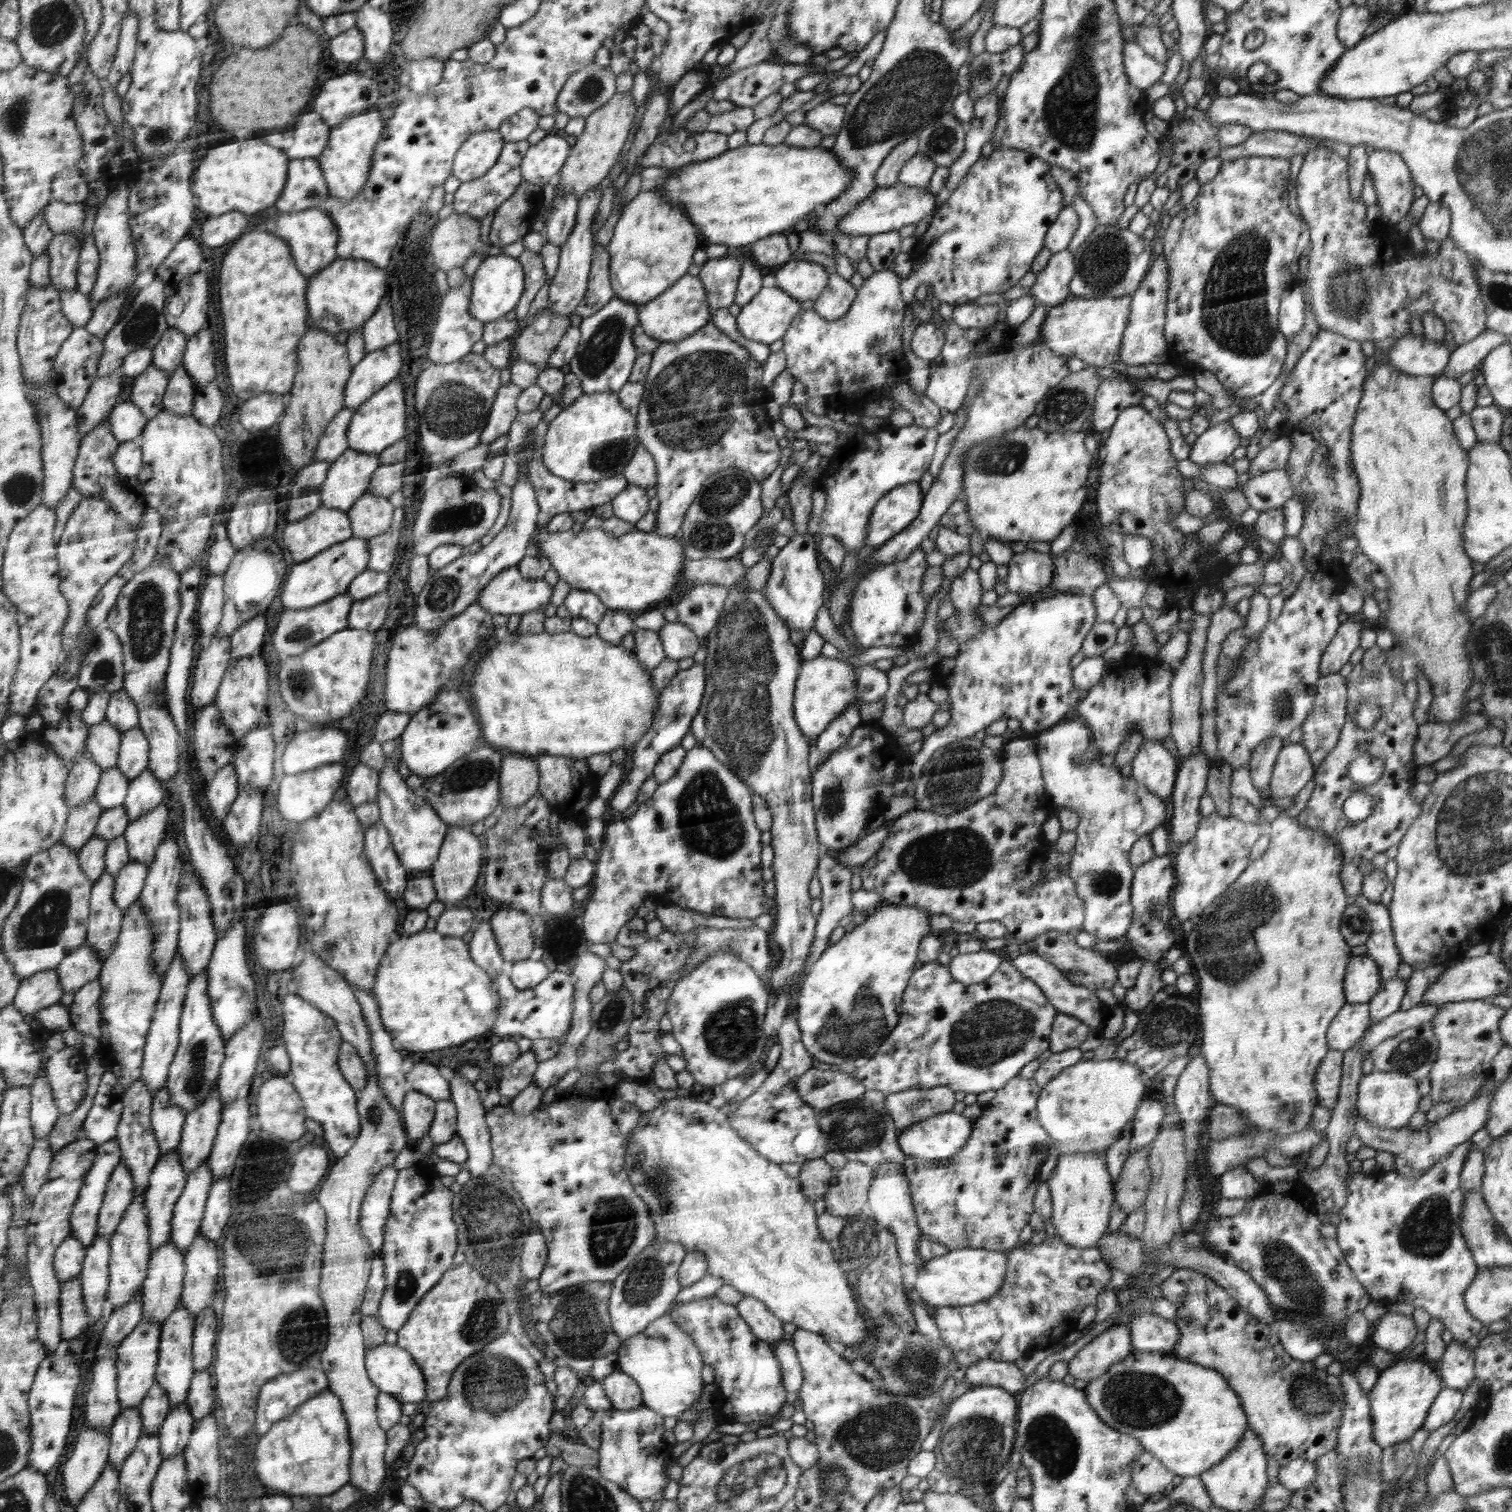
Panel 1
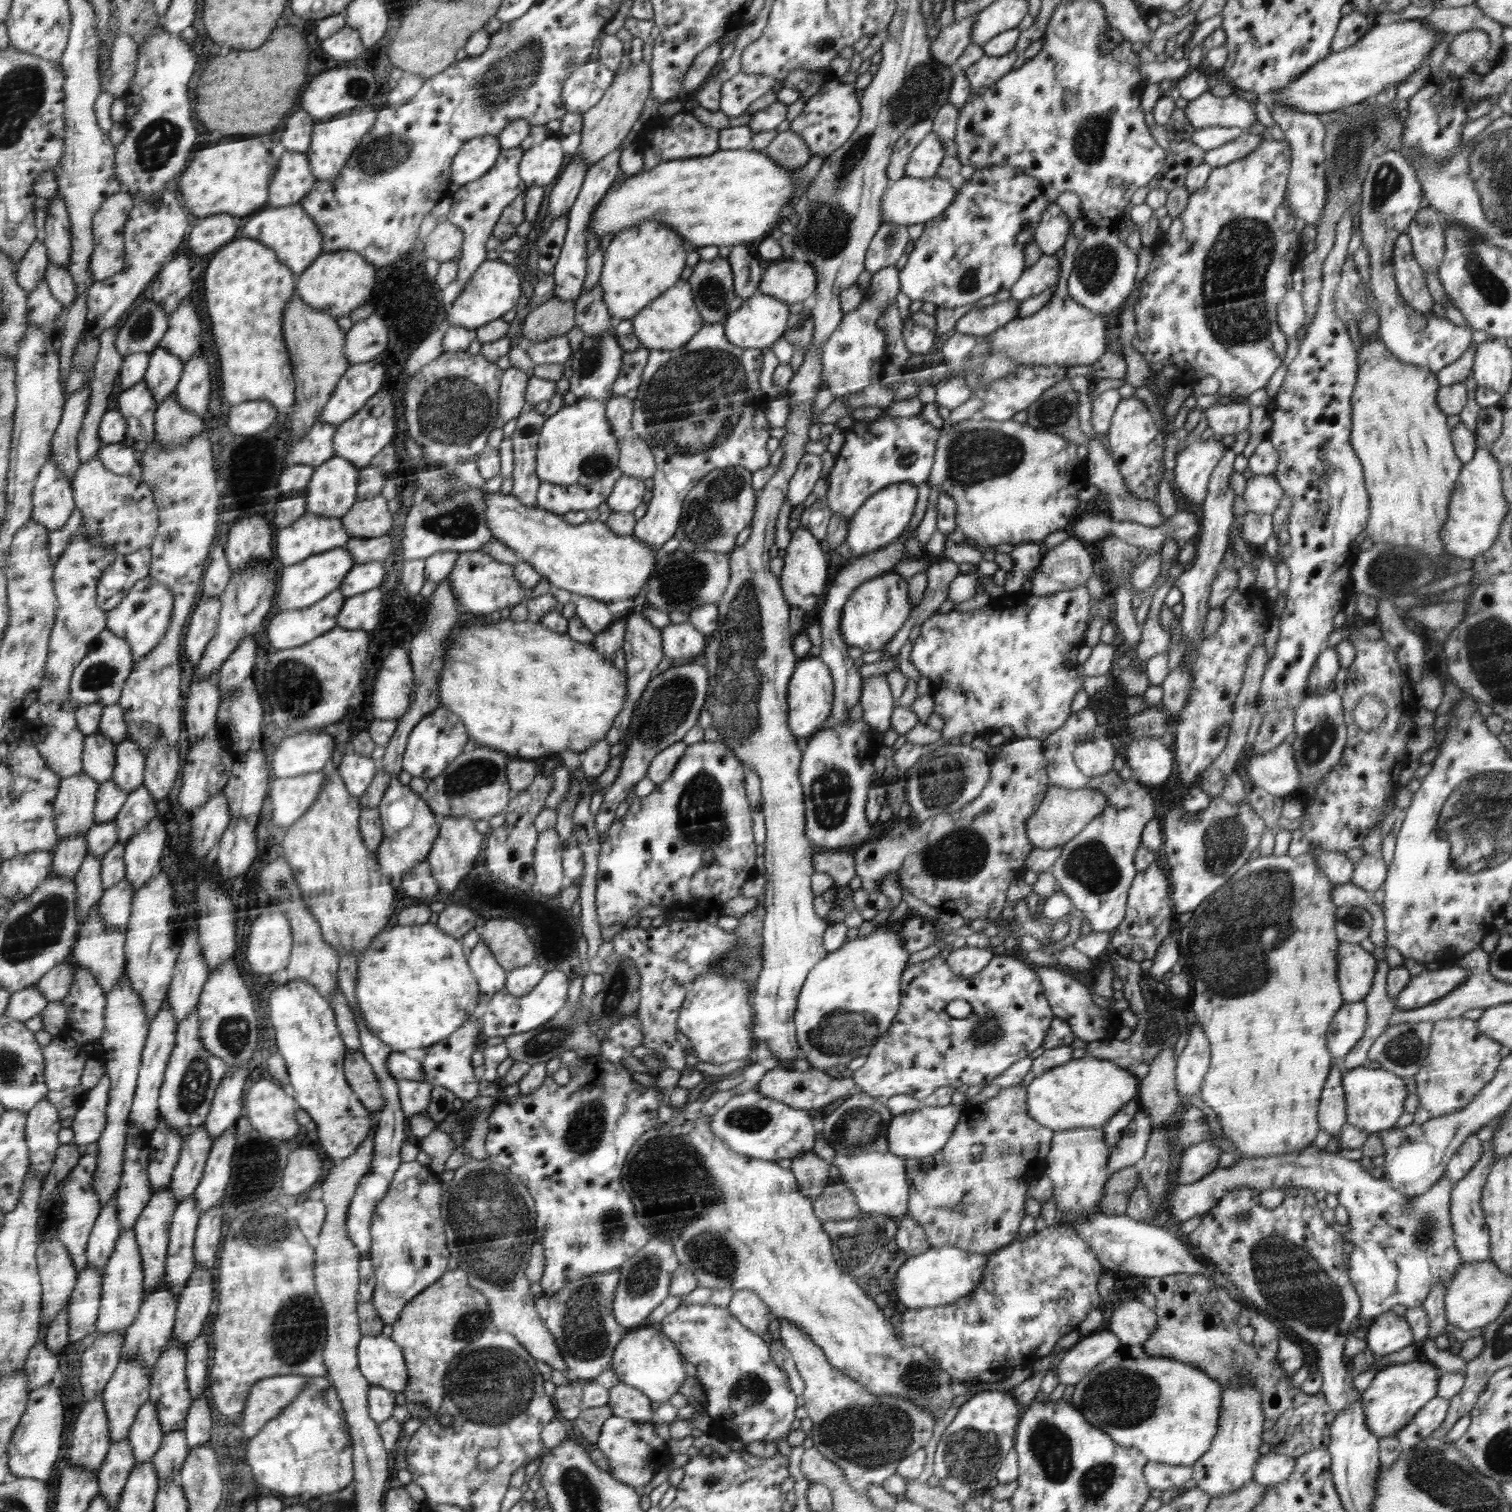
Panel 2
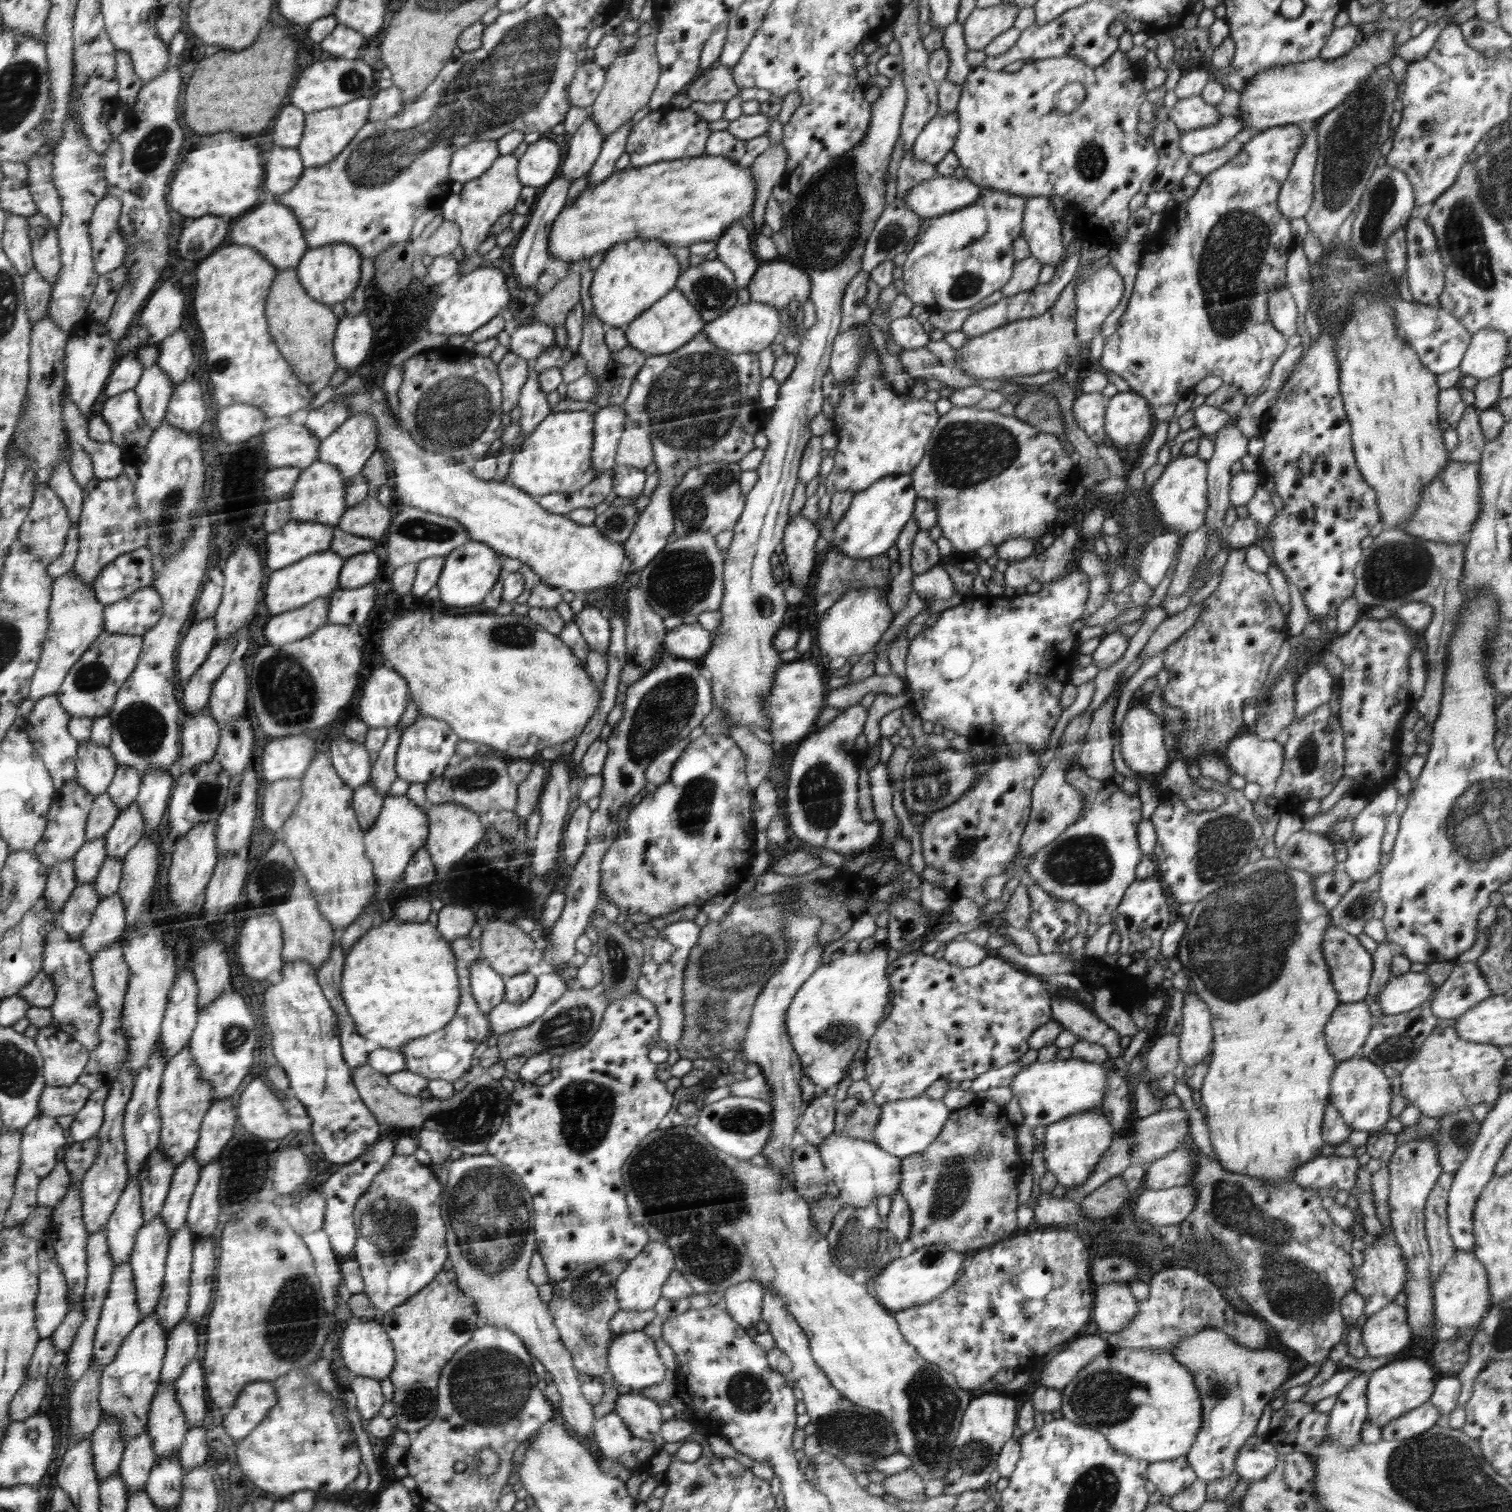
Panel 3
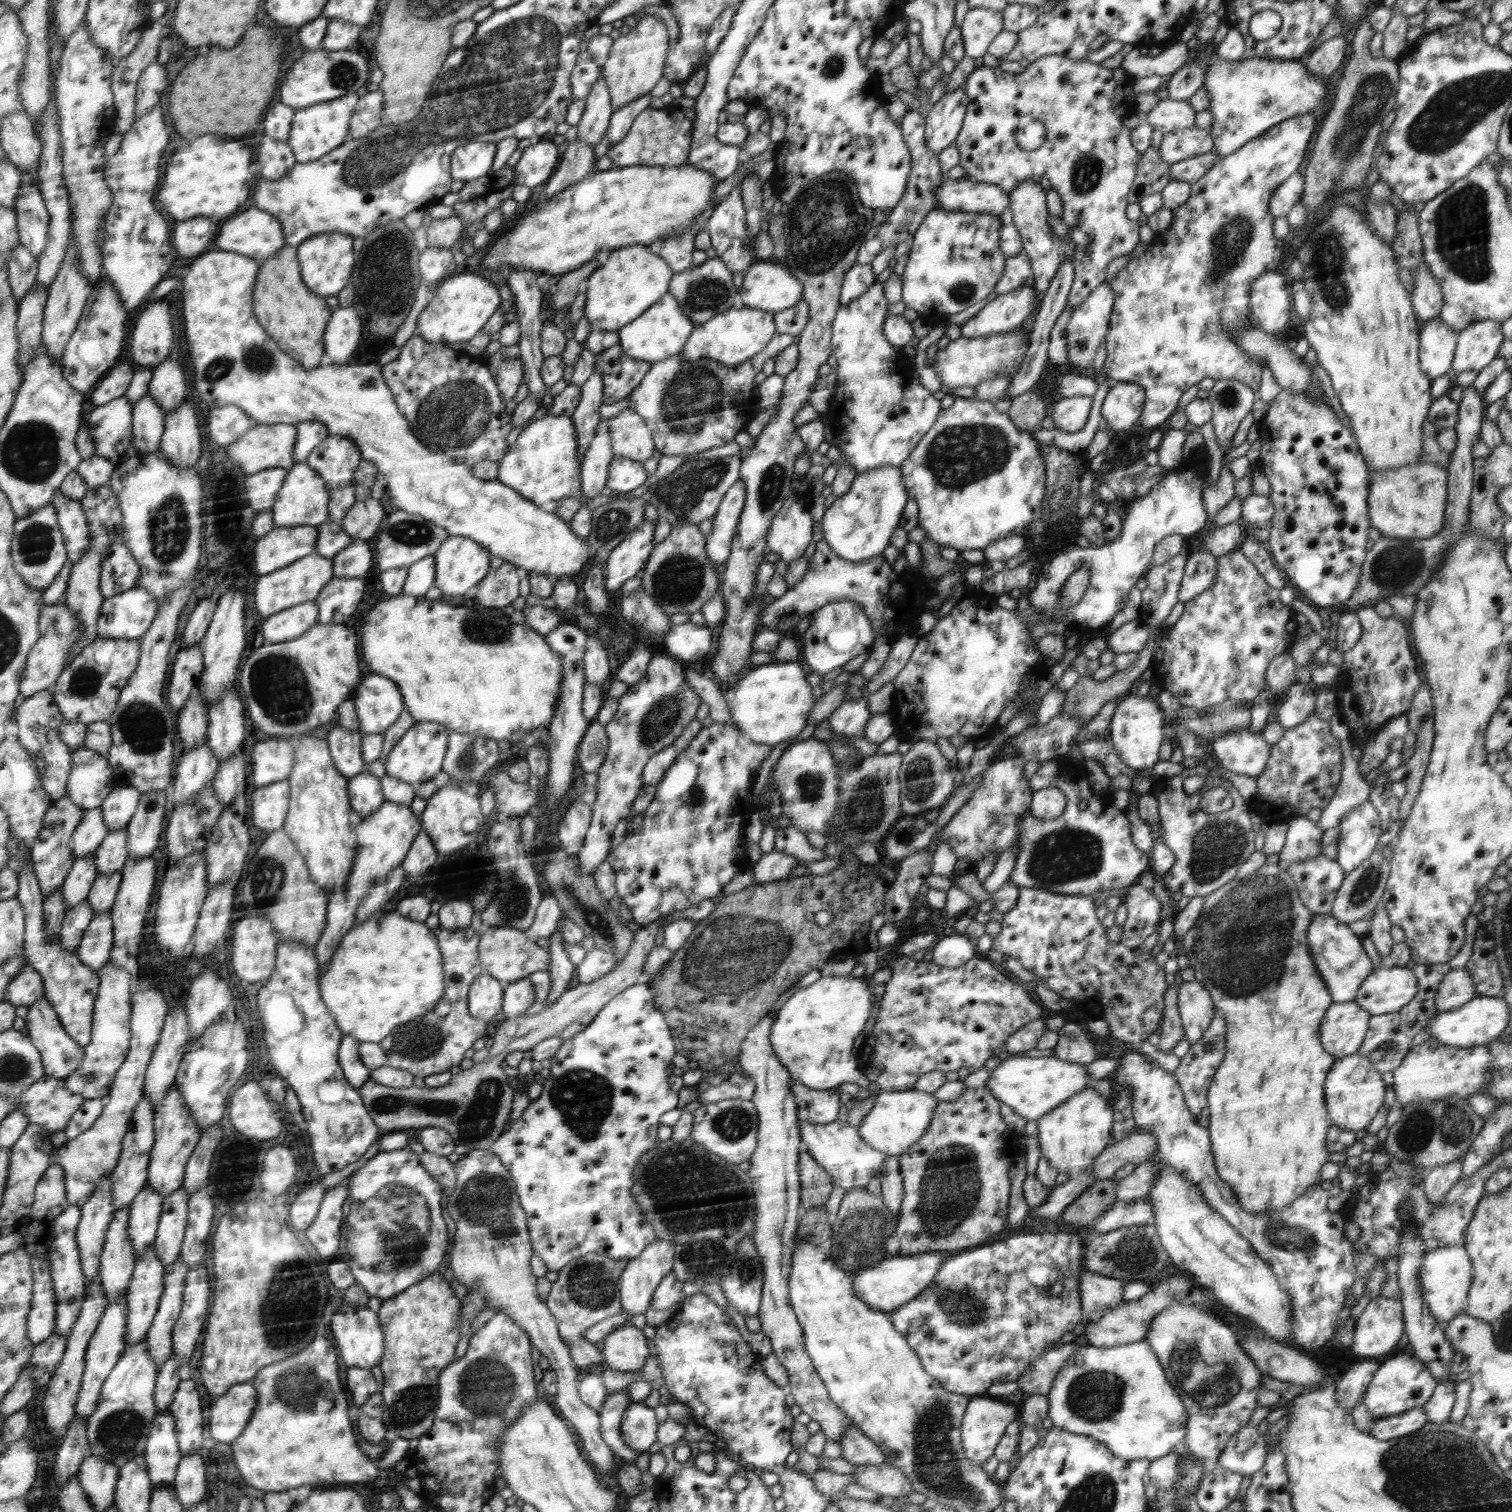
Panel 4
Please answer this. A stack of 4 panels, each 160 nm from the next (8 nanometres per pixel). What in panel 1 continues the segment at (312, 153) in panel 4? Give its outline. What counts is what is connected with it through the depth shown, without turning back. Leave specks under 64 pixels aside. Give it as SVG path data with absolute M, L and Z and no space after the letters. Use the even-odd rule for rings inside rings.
M372 111L350 117L349 120L334 125L334 142L330 142L330 150L326 150L322 158L316 158L324 171L330 195L341 201L352 201L359 195L368 178L374 148L383 128L384 122L380 114Z

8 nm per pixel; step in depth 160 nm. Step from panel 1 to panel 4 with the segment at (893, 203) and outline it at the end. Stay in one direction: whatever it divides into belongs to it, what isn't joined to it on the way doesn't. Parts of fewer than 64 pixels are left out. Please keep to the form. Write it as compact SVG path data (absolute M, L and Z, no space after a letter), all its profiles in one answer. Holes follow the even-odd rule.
M945 176L939 189L933 195L935 196L935 204L940 209L981 212L982 214L995 214L995 216L1000 217L1009 213L1008 195L999 186L978 182L966 176L961 179L952 179Z

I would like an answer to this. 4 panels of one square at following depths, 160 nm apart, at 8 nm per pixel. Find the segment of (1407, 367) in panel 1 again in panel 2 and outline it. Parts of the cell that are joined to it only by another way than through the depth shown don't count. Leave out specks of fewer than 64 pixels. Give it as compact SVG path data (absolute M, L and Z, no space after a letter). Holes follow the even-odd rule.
M1388 151L1371 160L1361 186L1361 195L1362 203L1356 220L1362 244L1368 248L1370 290L1379 304L1380 328L1376 336L1400 362L1437 374L1442 368L1456 362L1476 338L1466 327L1456 326L1450 319L1439 318L1436 314L1428 318L1399 301L1392 267L1393 246L1424 204L1423 190L1417 174L1400 152Z

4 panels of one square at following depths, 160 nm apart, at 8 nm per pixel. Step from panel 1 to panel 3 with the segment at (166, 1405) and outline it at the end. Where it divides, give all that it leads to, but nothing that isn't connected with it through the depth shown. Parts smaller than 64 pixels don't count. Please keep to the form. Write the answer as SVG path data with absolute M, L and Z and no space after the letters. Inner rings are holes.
M148 1428L125 1446L119 1474L122 1474L125 1479L128 1497L148 1484L149 1474L157 1461L153 1446L153 1436L150 1436Z

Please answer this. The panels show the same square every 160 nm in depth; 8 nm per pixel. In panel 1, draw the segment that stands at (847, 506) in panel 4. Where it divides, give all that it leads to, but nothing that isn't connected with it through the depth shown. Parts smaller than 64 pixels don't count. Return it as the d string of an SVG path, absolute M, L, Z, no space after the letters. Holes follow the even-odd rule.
M918 481L889 490L877 502L869 518L866 544L875 548L882 546L904 530L918 516L923 496Z

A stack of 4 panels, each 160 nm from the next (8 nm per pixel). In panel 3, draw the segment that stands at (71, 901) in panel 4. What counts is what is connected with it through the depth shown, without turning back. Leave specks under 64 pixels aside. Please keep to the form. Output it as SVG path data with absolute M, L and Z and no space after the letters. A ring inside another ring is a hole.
M105 837L86 842L73 859L77 885L94 882L106 858Z

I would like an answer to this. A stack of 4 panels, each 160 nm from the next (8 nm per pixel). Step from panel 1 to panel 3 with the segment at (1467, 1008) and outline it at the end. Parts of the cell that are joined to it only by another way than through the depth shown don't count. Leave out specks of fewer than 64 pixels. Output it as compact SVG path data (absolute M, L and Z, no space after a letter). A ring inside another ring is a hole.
M1453 1026L1434 1027L1422 1043L1418 1054L1398 1074L1401 1096L1407 1098L1410 1105L1418 1107L1422 1115L1437 1119L1458 1113L1466 1107L1472 1109L1481 1102L1491 1105L1502 1094L1500 1079L1503 1077L1506 1061L1507 1058L1501 1053L1499 1046L1462 1040Z

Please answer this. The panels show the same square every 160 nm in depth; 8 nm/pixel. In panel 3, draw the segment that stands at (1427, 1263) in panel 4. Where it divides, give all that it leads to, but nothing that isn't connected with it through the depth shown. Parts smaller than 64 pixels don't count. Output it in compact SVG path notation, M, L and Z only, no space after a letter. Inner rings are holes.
M1456 1250L1435 1280L1433 1306L1436 1321L1442 1325L1458 1329L1478 1326L1493 1307L1486 1268L1473 1253Z

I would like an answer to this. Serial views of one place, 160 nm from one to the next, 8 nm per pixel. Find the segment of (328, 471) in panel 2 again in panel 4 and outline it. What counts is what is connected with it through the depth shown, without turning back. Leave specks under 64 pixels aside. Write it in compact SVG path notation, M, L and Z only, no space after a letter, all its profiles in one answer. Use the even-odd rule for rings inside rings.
M298 463L293 469L288 469L286 480L277 492L276 500L271 506L273 523L276 527L292 527L298 525L318 526L325 524L328 518L328 501L330 490L326 480L319 472L310 468L309 464Z

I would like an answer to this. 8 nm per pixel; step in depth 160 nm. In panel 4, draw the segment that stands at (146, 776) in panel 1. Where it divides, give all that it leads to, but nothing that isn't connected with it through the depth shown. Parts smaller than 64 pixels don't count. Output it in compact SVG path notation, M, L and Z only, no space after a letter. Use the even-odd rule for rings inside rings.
M127 827L109 833L95 851L98 876L112 875L122 870L128 860L128 830Z

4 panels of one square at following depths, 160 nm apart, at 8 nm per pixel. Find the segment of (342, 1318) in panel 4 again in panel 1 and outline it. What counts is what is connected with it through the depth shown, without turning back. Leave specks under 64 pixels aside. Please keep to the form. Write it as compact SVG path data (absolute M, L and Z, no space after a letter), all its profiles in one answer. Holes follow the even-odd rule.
M384 1342L365 1349L365 1352L369 1377L381 1392L394 1394L402 1402L424 1402L427 1392L425 1374L409 1351Z

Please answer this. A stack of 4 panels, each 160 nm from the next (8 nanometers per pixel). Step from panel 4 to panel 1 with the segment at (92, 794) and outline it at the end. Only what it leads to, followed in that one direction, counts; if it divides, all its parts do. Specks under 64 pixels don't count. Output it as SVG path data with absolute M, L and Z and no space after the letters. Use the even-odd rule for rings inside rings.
M106 719L98 724L89 726L85 750L91 754L91 759L102 771L117 766L121 734L122 732Z

